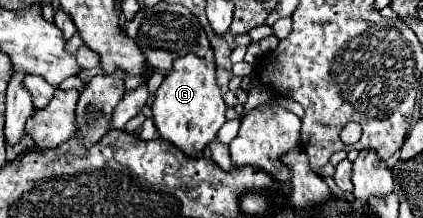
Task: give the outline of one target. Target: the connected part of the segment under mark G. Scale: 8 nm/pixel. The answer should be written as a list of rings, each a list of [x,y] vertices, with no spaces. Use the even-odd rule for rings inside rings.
[[[192,52],[176,58],[172,70],[164,76],[152,104],[154,124],[160,132],[160,138],[172,142],[188,156],[200,156],[208,142],[216,138],[220,126],[226,122],[224,118],[226,104],[222,100],[222,92],[216,82],[214,70],[216,70],[214,60],[210,62]]]

